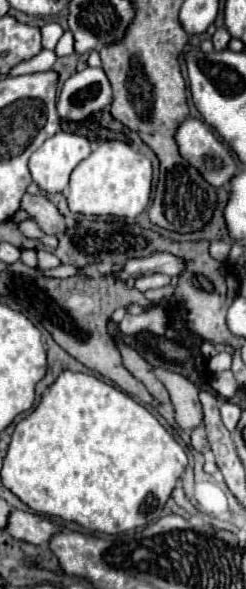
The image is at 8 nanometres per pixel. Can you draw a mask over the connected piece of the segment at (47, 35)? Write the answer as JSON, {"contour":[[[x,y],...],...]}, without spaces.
{"contour":[[[51,22],[43,26],[41,28],[43,48],[53,50],[63,33],[64,30],[56,22]]]}

